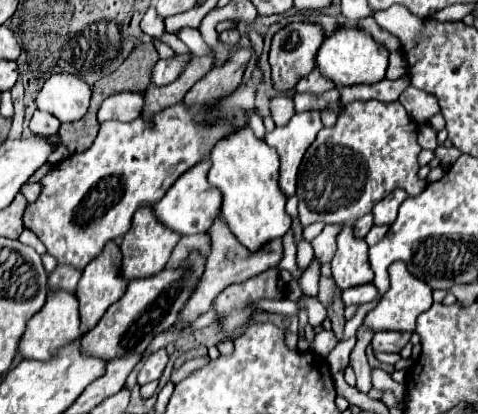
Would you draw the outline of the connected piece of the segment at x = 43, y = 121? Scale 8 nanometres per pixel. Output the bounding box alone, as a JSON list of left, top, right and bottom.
[29,110,61,136]

